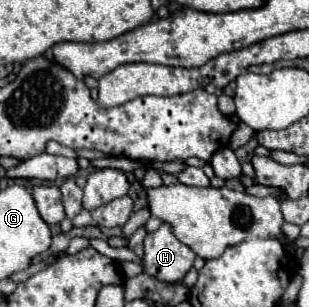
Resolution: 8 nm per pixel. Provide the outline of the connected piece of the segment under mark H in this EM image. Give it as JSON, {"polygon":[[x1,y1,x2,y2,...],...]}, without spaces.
{"polygon":[[163,223,157,231,147,233,143,255,143,267,147,275,165,283,179,283,193,267,193,259,195,253,177,237,173,237,169,225]]}

